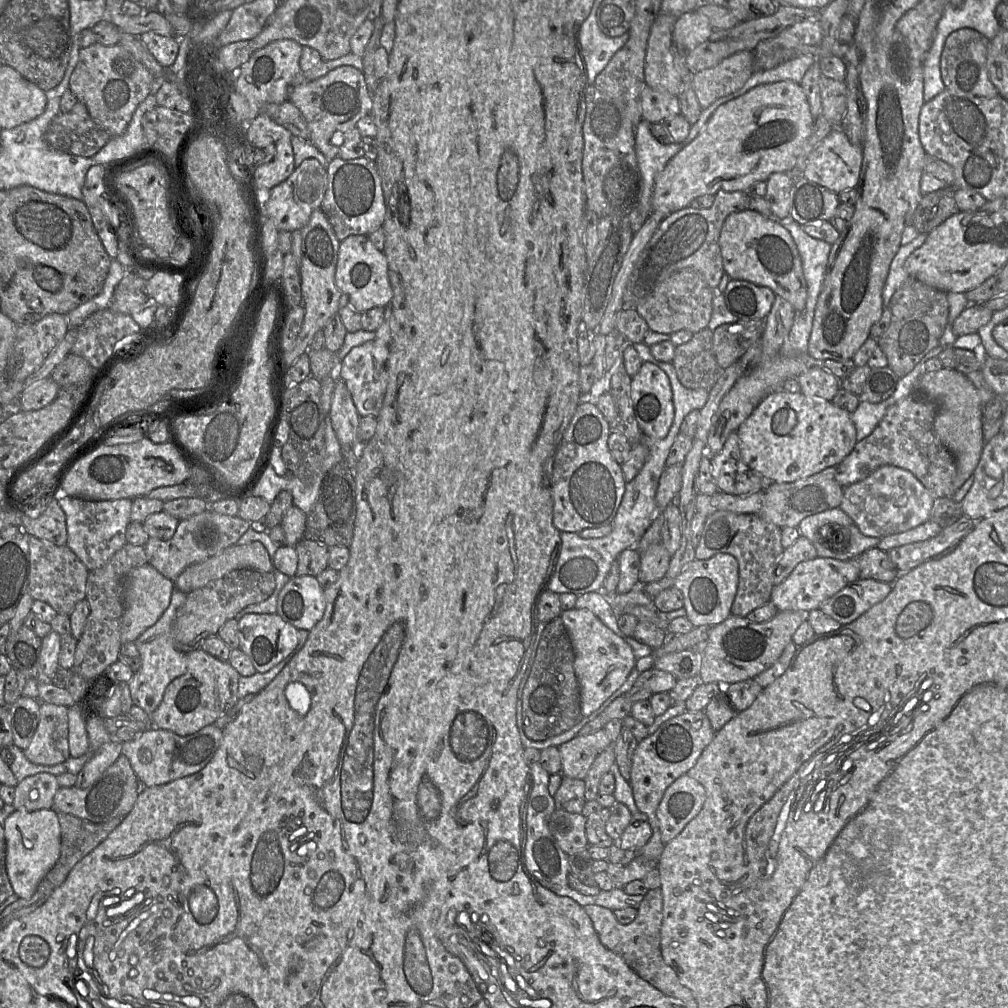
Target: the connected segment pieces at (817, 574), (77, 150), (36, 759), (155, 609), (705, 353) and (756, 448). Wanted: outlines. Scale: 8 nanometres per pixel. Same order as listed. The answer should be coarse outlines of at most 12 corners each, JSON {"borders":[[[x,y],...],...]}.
{"borders":[[[817,556],[774,585],[778,611],[811,611],[858,580],[857,559]],[[79,101],[45,131],[52,149],[92,158],[110,139]],[[40,703],[26,758],[53,766],[70,758],[68,707]],[[148,563],[123,582],[121,644],[168,608],[175,583]],[[707,327],[675,348],[681,384],[711,390],[724,372]],[[783,390],[736,434],[771,482],[837,467],[858,442],[849,412]]]}

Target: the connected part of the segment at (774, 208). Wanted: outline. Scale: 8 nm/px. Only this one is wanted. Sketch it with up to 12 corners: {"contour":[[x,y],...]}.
{"contour":[[773,173],[764,198],[772,218],[789,219],[793,176]]}

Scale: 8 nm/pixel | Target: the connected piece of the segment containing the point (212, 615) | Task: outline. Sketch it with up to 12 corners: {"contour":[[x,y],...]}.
{"contour":[[237,569],[188,593],[173,646],[200,649],[273,594],[273,571]]}

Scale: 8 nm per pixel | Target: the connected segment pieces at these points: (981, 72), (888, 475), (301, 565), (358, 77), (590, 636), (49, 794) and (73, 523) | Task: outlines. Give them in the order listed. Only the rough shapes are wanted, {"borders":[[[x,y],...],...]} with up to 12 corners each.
{"borders":[[[968,28],[946,38],[945,89],[998,95],[988,75],[988,42]],[[886,465],[845,487],[840,508],[883,538],[928,521],[935,498]],[[302,539],[296,576],[317,577],[328,567],[329,548]],[[342,65],[291,89],[310,142],[328,160],[370,115],[361,70]],[[587,609],[561,619],[583,717],[626,681],[632,648]],[[41,772],[15,789],[16,810],[52,809],[60,786]],[[65,495],[67,543],[89,571],[126,541],[133,499]]]}

